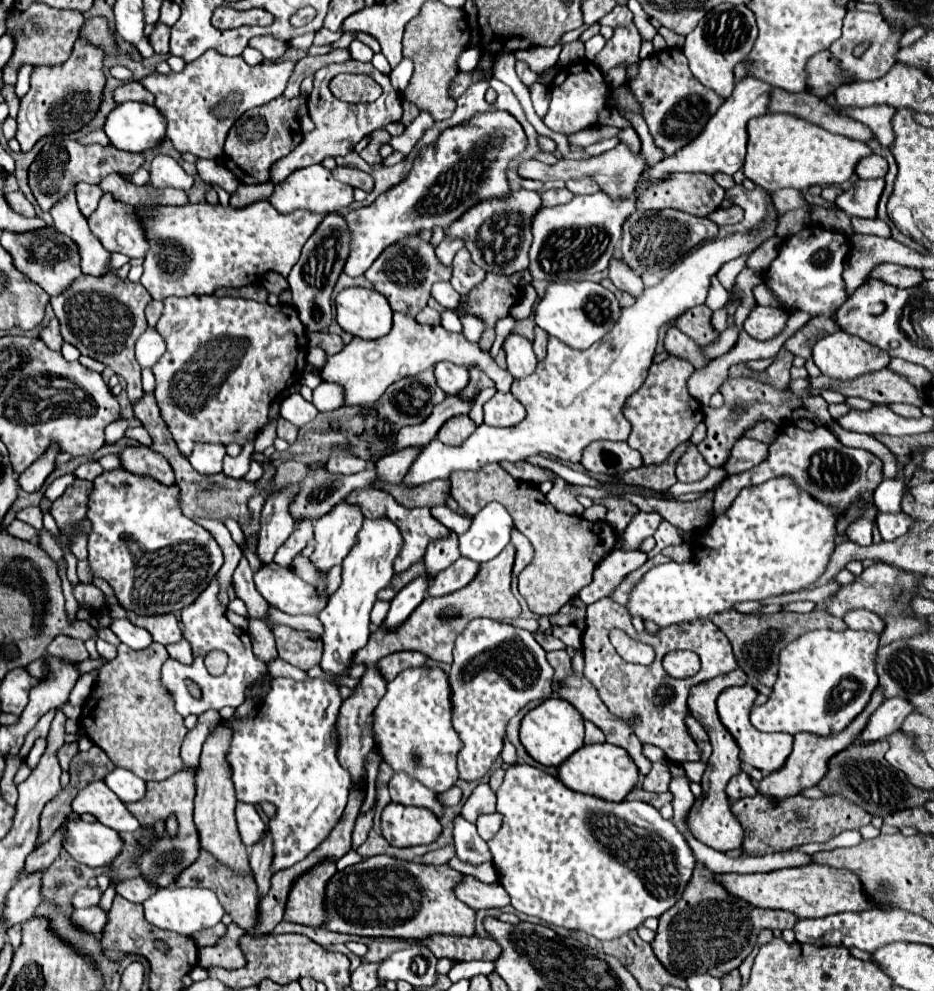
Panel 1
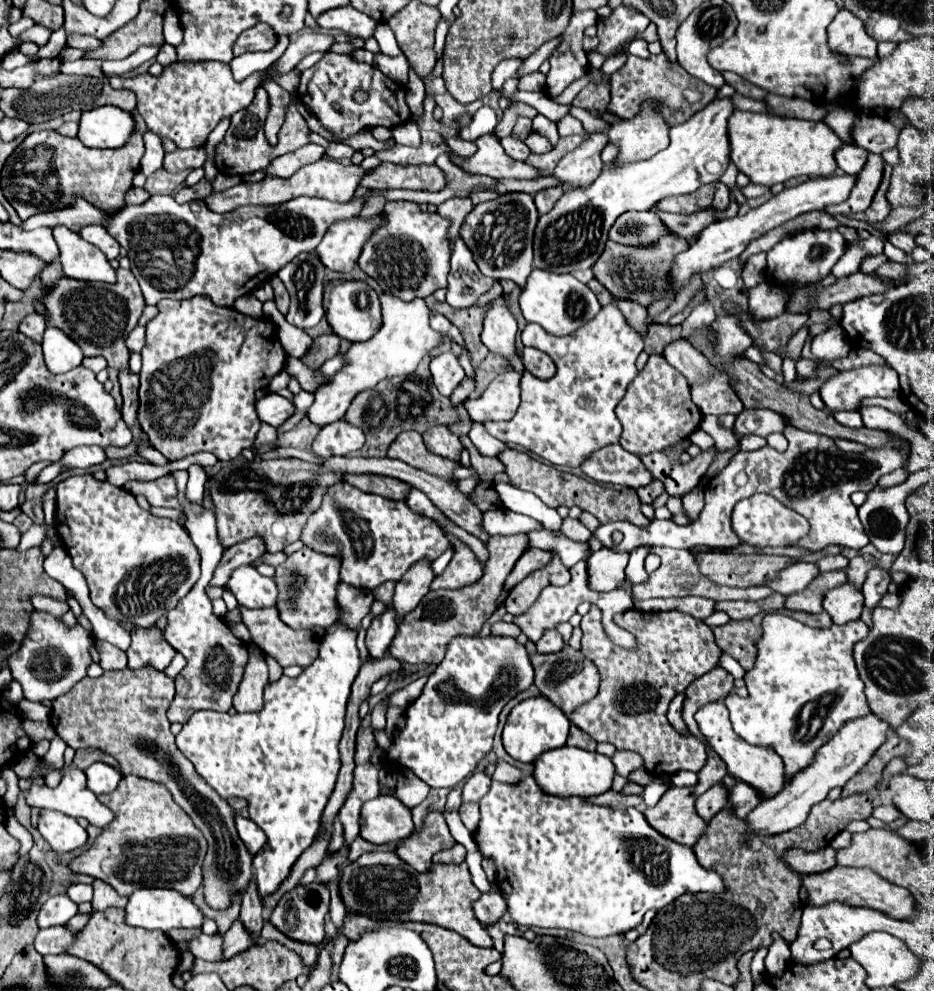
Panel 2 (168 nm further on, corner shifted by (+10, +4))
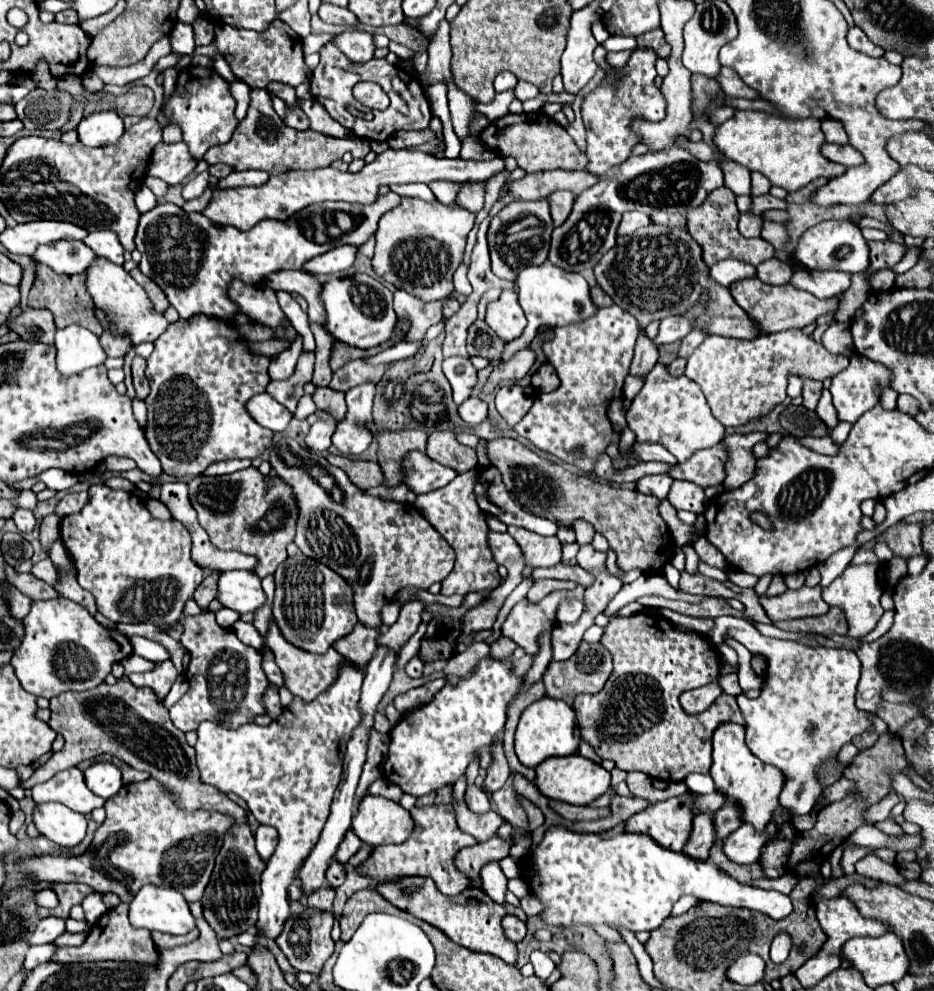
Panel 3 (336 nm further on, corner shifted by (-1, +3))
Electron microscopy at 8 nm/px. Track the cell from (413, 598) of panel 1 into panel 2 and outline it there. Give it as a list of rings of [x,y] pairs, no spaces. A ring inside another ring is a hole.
[[[388,605],[382,615],[374,617],[370,629],[366,631],[366,647],[370,651],[370,657],[378,659],[386,655],[388,645],[396,635],[396,617],[398,615],[392,609],[392,605]]]

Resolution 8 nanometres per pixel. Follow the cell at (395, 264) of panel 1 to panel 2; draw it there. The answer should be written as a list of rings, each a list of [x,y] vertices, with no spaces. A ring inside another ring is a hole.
[[[390,201],[384,207],[386,225],[378,229],[358,259],[360,269],[370,275],[384,293],[392,293],[402,301],[428,297],[436,289],[446,287],[450,271],[450,241],[446,237],[448,221],[438,213],[424,213],[416,203]]]

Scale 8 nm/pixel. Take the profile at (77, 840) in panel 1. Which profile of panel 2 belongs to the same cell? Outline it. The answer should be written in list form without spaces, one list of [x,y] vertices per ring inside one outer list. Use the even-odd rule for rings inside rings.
[[[42,811],[38,821],[38,831],[50,843],[56,853],[70,853],[86,845],[88,833],[78,825],[76,819],[58,813],[58,811]]]

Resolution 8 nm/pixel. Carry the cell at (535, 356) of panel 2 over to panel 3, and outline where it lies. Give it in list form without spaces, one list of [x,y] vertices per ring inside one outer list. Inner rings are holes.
[[[543,364],[531,378],[531,384],[535,386],[535,392],[537,394],[543,394],[543,392],[551,392],[551,390],[557,390],[559,388],[559,376],[555,372],[555,368],[551,364]]]

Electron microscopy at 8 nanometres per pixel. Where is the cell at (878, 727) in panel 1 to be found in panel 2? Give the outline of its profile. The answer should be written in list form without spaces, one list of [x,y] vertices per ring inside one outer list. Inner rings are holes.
[[[872,711],[864,717],[856,717],[856,721],[848,721],[848,725],[844,725],[840,733],[832,737],[832,741],[828,741],[828,745],[820,747],[820,753],[816,753],[816,761],[812,761],[808,769],[802,769],[802,773],[796,773],[790,785],[786,785],[776,797],[762,801],[746,817],[748,829],[760,835],[776,835],[776,833],[784,833],[784,831],[800,827],[806,821],[810,807],[814,803],[826,799],[832,787],[842,787],[850,777],[854,777],[870,761],[874,751],[886,741],[888,731],[890,731],[888,725],[884,725],[884,721],[880,721],[880,717],[876,717],[876,713]]]

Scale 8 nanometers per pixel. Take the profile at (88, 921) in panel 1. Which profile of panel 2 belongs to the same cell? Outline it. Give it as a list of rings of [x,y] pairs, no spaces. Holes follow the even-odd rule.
[[[54,925],[52,929],[40,929],[34,939],[34,947],[38,953],[66,953],[68,945],[78,937],[78,931],[70,931],[66,925]]]

